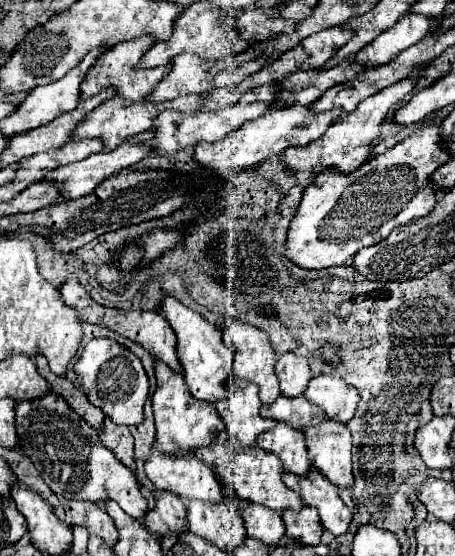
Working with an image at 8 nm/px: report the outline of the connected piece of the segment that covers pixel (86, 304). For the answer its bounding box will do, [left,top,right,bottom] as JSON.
[61,278,183,374]

